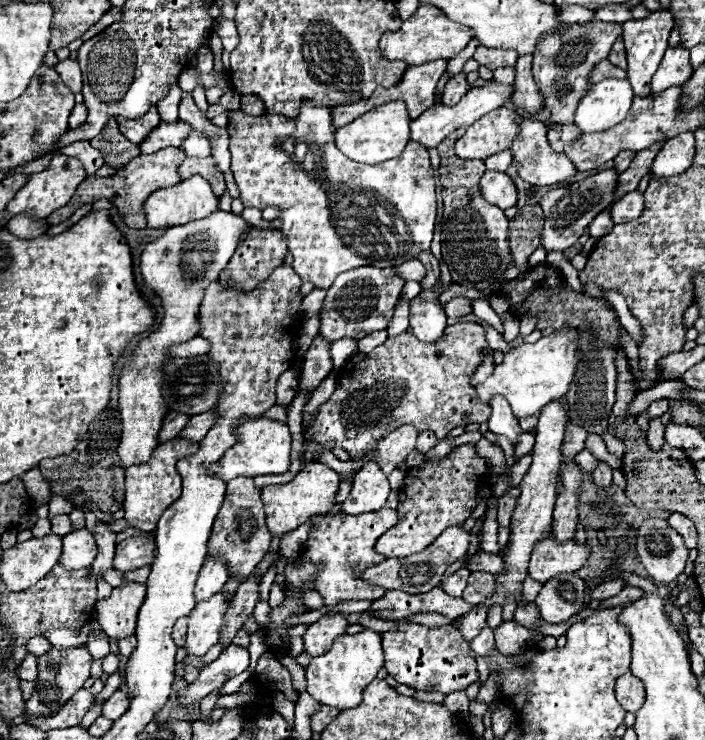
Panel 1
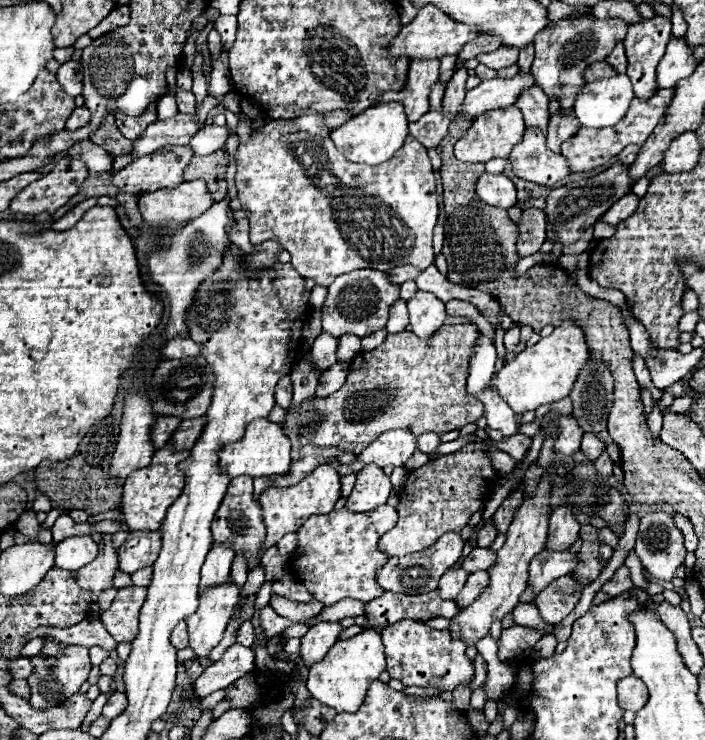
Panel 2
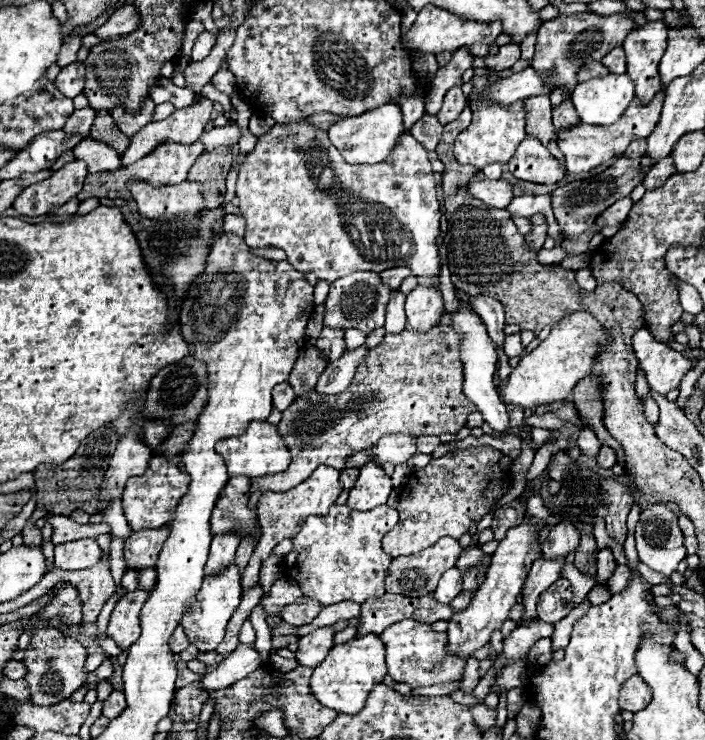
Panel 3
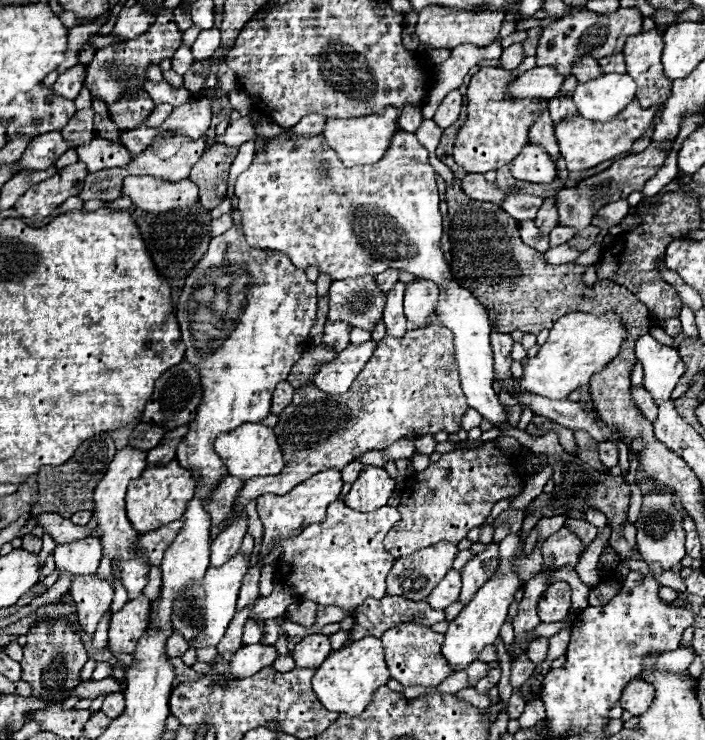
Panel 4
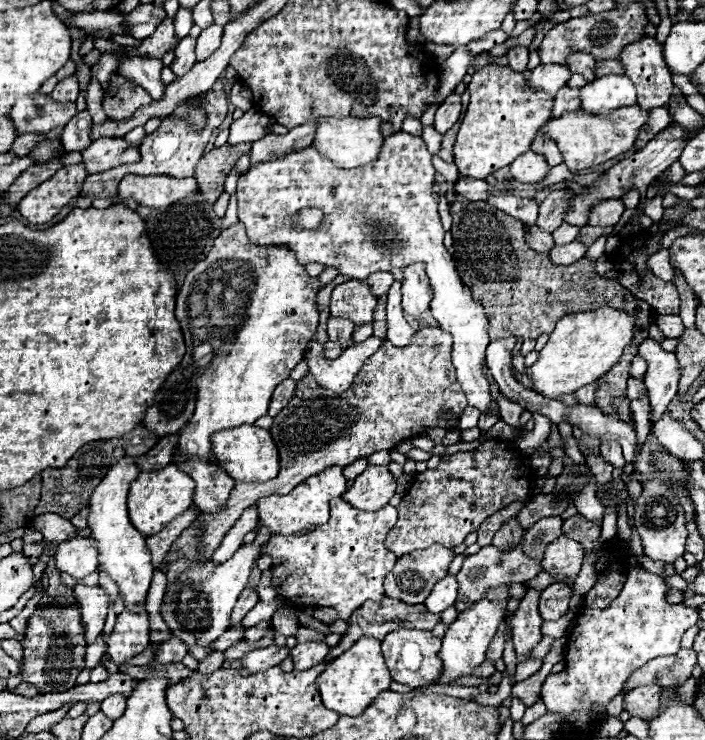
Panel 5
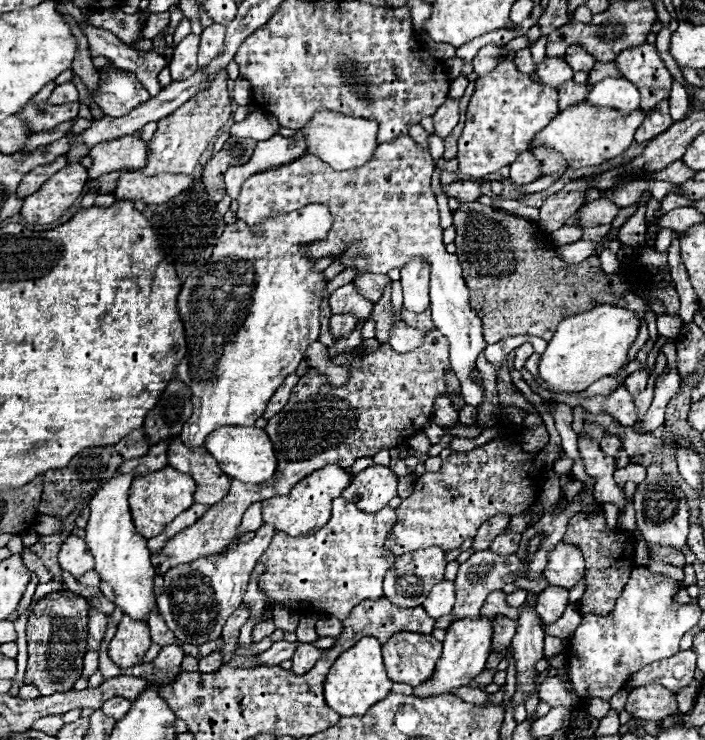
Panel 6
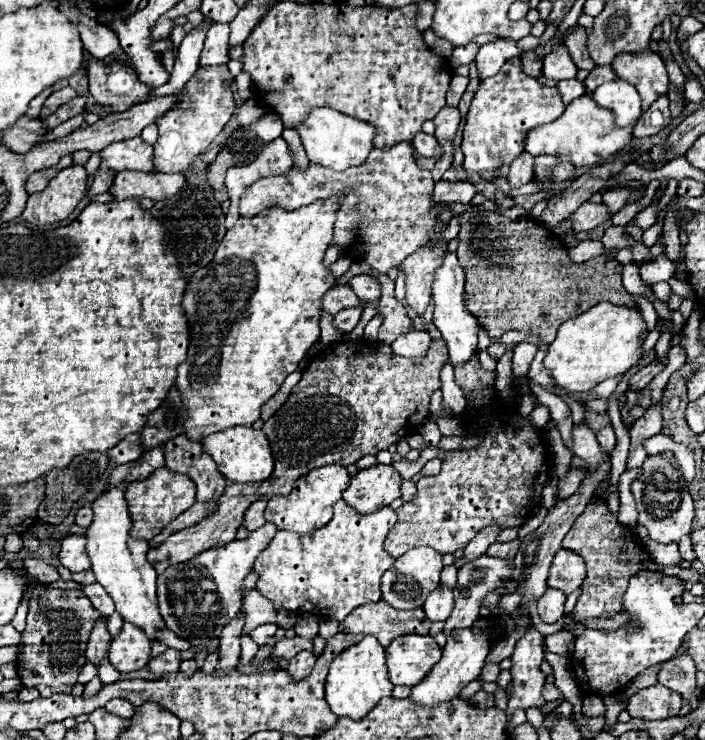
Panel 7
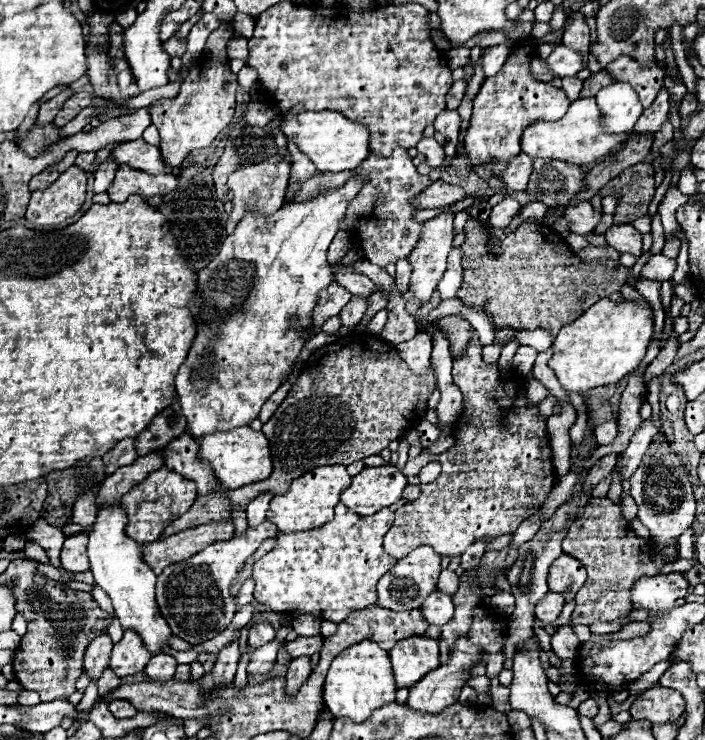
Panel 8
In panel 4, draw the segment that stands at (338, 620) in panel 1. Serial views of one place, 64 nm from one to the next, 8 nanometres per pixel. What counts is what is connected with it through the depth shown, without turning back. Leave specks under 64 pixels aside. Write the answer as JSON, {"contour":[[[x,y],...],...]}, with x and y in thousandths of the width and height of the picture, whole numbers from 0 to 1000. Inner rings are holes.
{"contour":[[[440,857],[420,870],[420,876],[414,878],[414,889],[420,892],[423,903],[451,903],[468,881],[471,876],[465,859]]]}

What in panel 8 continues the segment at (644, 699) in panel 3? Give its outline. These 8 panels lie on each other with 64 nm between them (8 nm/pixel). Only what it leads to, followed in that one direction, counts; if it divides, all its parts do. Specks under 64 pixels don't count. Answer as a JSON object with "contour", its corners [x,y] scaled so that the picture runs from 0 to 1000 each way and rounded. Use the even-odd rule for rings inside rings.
{"contour":[[[925,930],[913,935],[894,957],[896,970],[922,973],[928,978],[959,976],[973,959],[973,946],[953,930]]]}

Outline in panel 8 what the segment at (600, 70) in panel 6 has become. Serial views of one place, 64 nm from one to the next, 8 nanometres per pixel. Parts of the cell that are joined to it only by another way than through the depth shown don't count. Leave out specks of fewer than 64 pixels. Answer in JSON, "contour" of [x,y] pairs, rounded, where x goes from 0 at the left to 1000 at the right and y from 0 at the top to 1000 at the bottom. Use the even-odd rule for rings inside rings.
{"contour":[[[857,95],[848,100],[840,100],[834,108],[828,108],[828,119],[823,124],[823,132],[845,130],[857,116],[865,116],[865,111],[871,111],[871,105],[865,105]]]}

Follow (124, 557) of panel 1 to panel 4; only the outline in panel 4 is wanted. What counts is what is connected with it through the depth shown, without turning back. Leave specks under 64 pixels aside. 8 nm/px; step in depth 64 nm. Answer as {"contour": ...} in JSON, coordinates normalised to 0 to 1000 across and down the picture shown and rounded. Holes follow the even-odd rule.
{"contour":[[[258,700],[250,705],[241,705],[235,711],[230,711],[227,716],[218,719],[207,719],[196,724],[196,735],[193,741],[201,746],[210,746],[210,762],[213,765],[227,765],[235,741],[247,732],[247,727],[252,724],[252,716],[258,716]]]}

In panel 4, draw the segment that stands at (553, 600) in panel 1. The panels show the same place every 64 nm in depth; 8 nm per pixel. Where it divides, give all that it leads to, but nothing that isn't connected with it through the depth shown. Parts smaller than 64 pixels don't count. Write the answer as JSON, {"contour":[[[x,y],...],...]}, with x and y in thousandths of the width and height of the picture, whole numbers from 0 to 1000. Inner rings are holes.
{"contour":[[[786,786],[774,795],[763,814],[763,832],[769,841],[791,841],[809,824],[809,792],[803,786]]]}

